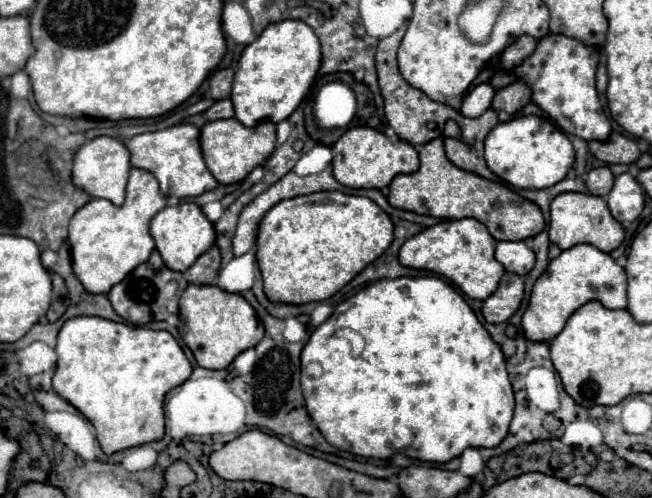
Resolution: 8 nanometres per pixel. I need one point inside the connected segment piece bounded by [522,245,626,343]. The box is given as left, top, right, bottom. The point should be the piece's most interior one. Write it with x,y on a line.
581,274

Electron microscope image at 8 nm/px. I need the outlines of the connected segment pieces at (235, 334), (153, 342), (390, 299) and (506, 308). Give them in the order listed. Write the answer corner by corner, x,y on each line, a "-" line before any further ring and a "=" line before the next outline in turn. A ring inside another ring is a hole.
188,285
180,297
180,337
204,369
226,369
236,355
256,347
264,327
242,295
224,293
216,285
=
102,317
68,319
58,333
56,353
58,365
52,387
94,425
98,443
106,455
128,447
160,441
164,437
164,397
170,389
182,385
193,371
182,347
168,331
152,331
126,323
114,323
=
440,277
382,279
382,281
376,281
368,287
364,287
362,291
358,291
344,303
340,303
334,309
334,313
328,317
328,321
324,321
310,335
306,347
302,349
302,391
304,391
306,409
312,417
312,421
316,423
316,427
320,429
320,433
324,435
324,439
330,445
334,445
336,449
350,451
360,457
372,457
372,459
390,459
398,453
404,453
412,459
420,459
420,461
428,461
428,463
448,463
448,461
460,457
462,451
468,447
480,449
480,447
500,445
504,441
504,437
508,435
512,413
514,413
514,391
512,391
512,385
508,379
506,359
504,359
500,345
496,341
492,341
492,337
482,327
482,323
478,321
474,311
468,307
468,303
462,299
462,295
448,281
444,281
-
342,327
354,329
366,339
366,351
360,357
352,357
352,353
348,351
348,341
334,335
=
504,273
498,289
484,301
482,315
486,323
504,323
520,307
524,297
524,281
516,273

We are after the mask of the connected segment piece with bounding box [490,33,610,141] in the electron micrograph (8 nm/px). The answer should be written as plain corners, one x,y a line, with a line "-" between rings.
546,35
538,41
532,55
528,55
520,65
512,69
500,69
500,55
494,55
490,65
494,75
490,85
498,91
504,85
520,79
532,89
532,103
536,103
548,117
570,135
576,135
584,141
604,141
610,133
610,121
600,107
596,93
596,67
600,61
600,53
596,47
584,45
582,41
564,37
564,35

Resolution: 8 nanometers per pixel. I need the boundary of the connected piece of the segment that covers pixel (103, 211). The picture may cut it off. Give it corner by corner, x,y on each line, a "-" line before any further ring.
132,169
122,207
116,207
106,199
90,199
82,209
76,211
70,221
68,243
74,275
88,293
108,293
132,269
136,269
136,265
148,261
154,251
148,225
150,219
164,207
166,197
162,197
156,177
152,177
152,173
144,173
144,169

